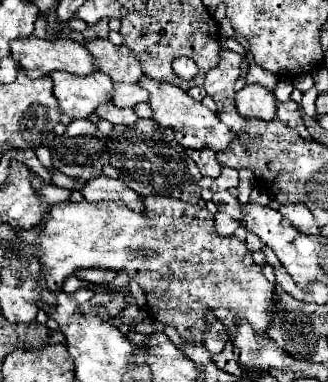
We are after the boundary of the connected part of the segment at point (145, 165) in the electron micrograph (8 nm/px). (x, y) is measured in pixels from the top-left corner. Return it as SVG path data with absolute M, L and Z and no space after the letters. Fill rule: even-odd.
M139 119L137 127L121 127L121 125L117 125L109 135L111 165L121 171L119 177L125 179L125 183L129 183L129 187L133 187L139 195L165 195L165 197L171 195L171 197L187 201L187 203L199 203L199 199L201 199L199 181L201 181L203 175L201 175L197 163L193 159L185 157L185 153L181 151L183 147L177 141L173 141L169 137L169 133L175 133L175 131L171 131L171 127L161 127L159 123L155 125L153 119Z

